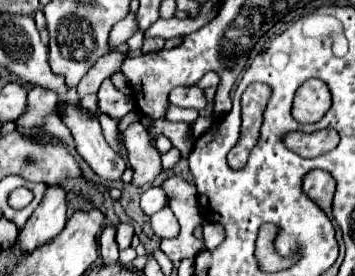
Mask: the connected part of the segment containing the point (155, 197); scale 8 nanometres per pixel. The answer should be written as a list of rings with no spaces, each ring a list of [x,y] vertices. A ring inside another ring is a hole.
[[[152,186],[152,188],[148,188],[148,190],[142,192],[140,206],[142,206],[142,210],[144,210],[148,216],[152,216],[156,210],[164,208],[166,204],[168,204],[168,198],[166,198],[166,194],[164,194],[158,186]]]

